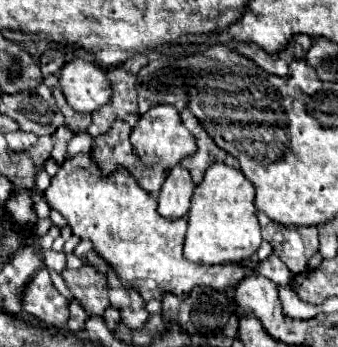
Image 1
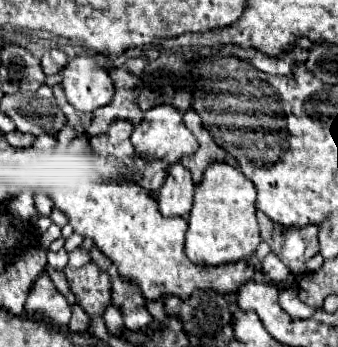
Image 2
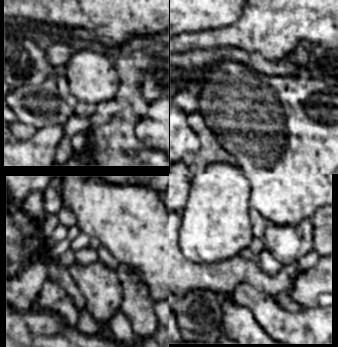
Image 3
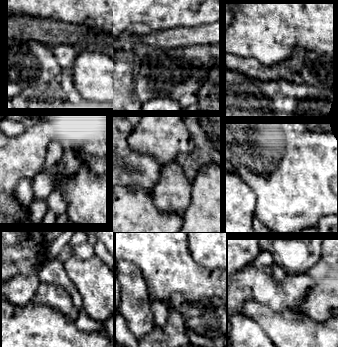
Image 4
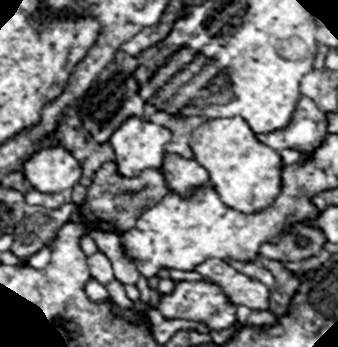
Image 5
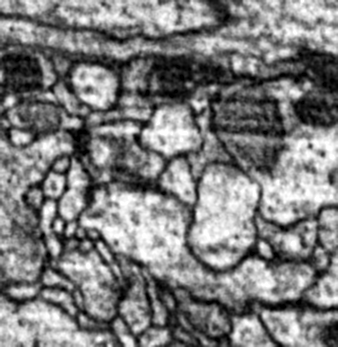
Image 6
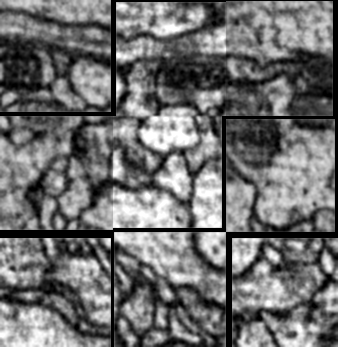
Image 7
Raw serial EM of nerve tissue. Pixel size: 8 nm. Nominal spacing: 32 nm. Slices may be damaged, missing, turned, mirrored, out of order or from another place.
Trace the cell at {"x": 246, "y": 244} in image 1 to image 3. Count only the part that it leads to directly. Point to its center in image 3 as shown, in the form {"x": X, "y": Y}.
{"x": 215, "y": 227}

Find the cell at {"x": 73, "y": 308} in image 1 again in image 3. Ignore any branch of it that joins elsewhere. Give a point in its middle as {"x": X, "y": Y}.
{"x": 87, "y": 324}

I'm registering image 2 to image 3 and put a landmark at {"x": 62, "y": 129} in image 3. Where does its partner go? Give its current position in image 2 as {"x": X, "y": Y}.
{"x": 59, "y": 137}

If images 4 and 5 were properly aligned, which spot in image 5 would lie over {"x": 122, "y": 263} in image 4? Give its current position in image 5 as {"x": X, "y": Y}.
{"x": 201, "y": 269}

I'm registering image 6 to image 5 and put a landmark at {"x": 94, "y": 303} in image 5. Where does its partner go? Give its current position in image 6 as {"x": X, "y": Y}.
{"x": 23, "y": 206}

